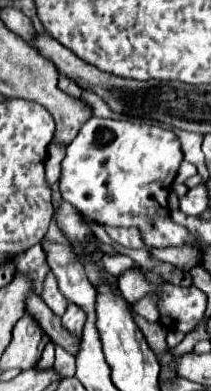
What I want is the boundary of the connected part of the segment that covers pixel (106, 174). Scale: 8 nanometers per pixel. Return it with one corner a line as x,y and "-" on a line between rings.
91,117
81,129
79,135
67,147
67,155
63,159
63,173
61,173
61,195
69,201
81,215
101,223
101,225
115,225
115,227
139,227
145,247
173,247
173,245
191,245
193,235
175,225
169,217
167,197
171,193
173,179
177,175
179,163
183,161
179,137
163,127
157,125
143,125
119,119
103,119

